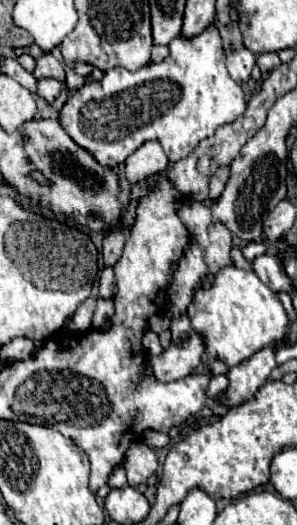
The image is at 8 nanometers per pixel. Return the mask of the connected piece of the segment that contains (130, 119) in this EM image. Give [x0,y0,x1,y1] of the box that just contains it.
[59,24,245,168]

